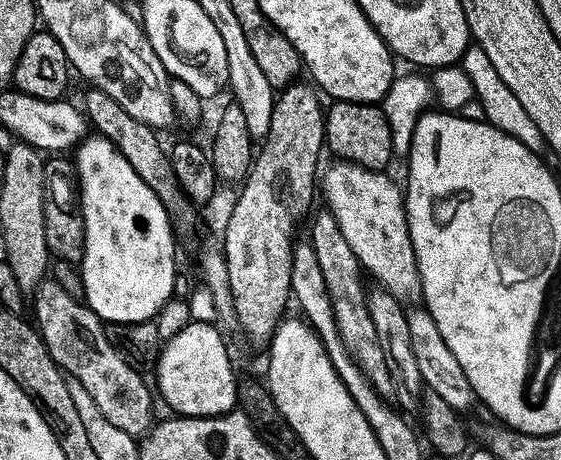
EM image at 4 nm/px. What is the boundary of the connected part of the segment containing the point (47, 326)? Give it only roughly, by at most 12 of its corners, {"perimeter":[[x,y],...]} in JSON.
{"perimeter":[[52,278],[34,299],[58,367],[112,426],[156,424],[145,377],[105,323]]}

